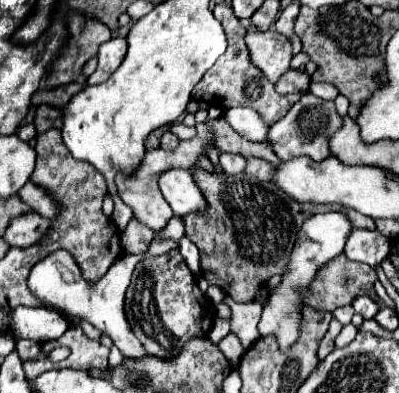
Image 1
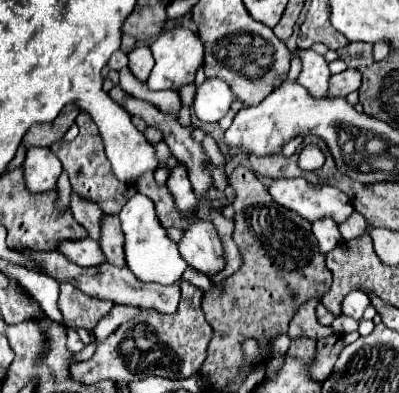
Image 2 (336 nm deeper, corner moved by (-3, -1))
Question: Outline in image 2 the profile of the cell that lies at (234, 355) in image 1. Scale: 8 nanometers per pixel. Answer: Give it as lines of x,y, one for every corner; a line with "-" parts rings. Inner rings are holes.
192,267
186,269
182,278
185,278
185,280
188,280
188,282
194,284
196,287
203,289
203,291
208,291
212,285
209,277
203,273
199,273

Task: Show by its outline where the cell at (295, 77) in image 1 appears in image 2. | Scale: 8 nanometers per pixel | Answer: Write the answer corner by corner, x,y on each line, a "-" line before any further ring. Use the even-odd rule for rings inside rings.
344,70
340,74
332,74
328,82
328,96
346,96
360,88
360,72
358,70

